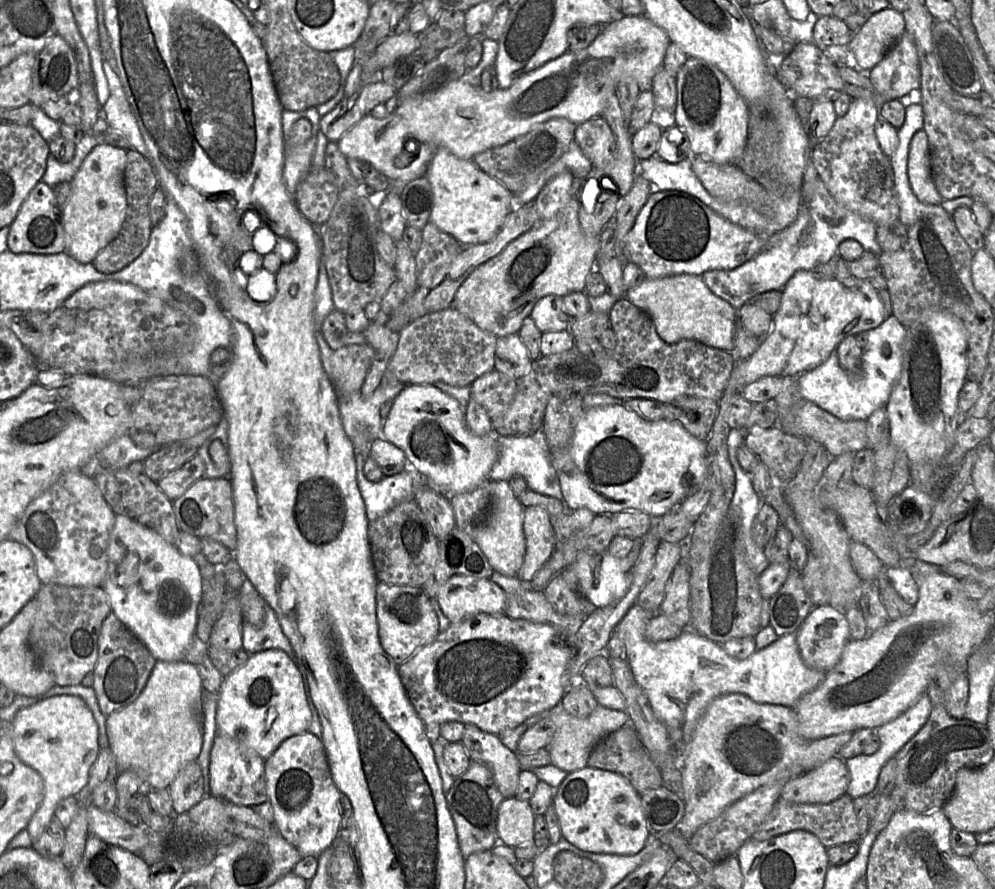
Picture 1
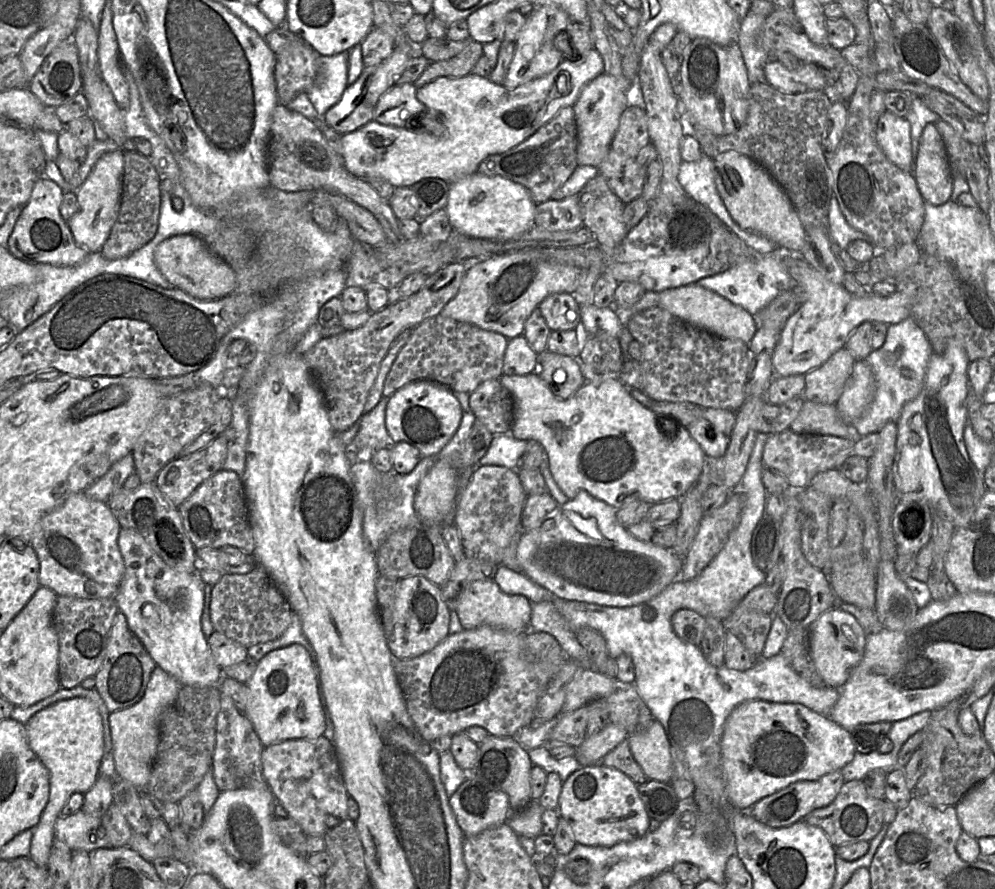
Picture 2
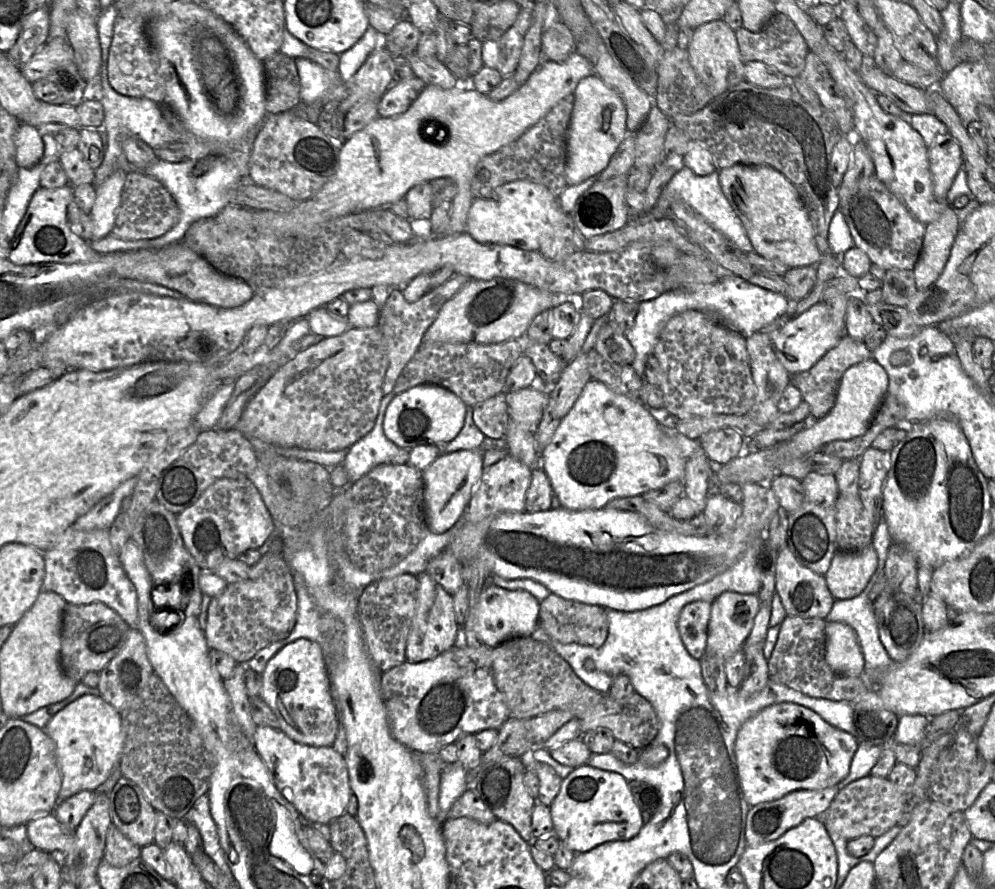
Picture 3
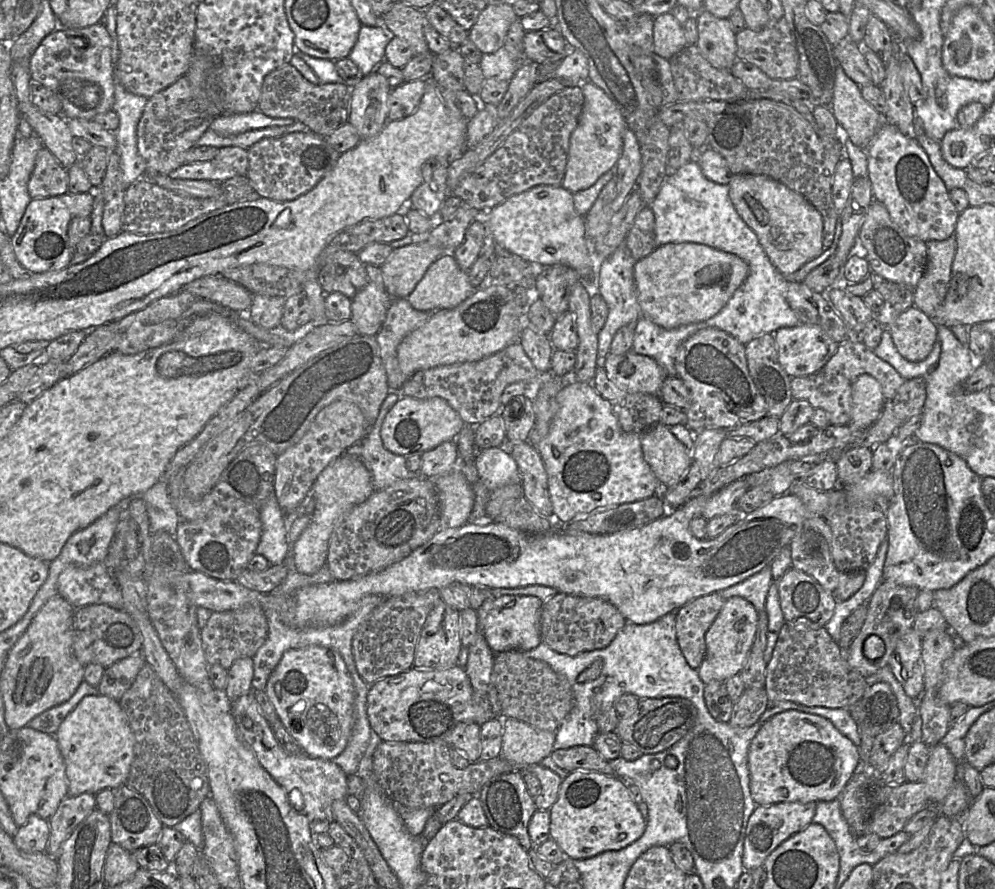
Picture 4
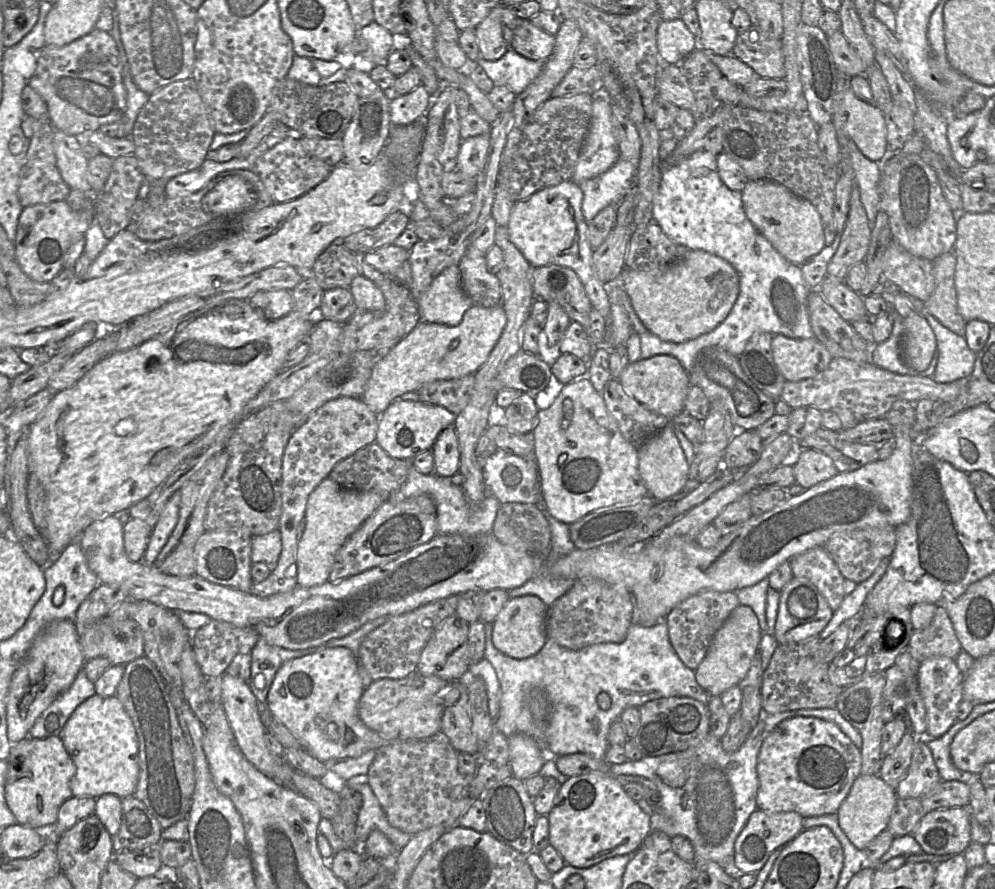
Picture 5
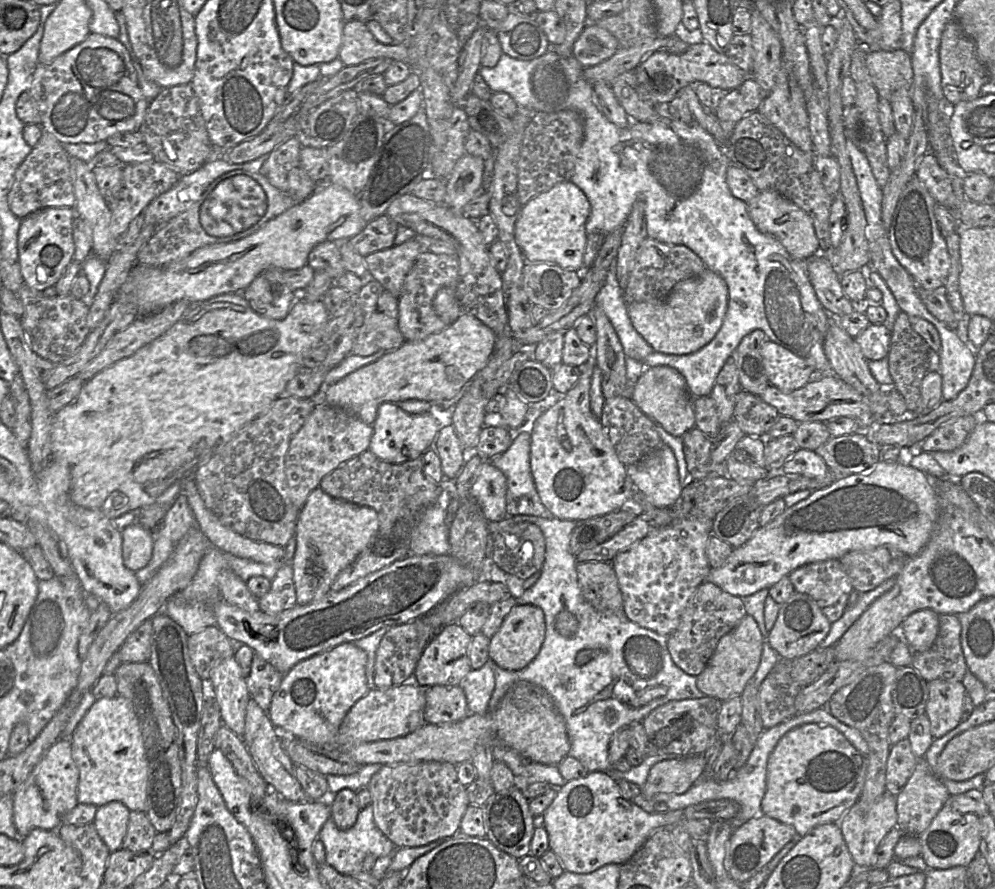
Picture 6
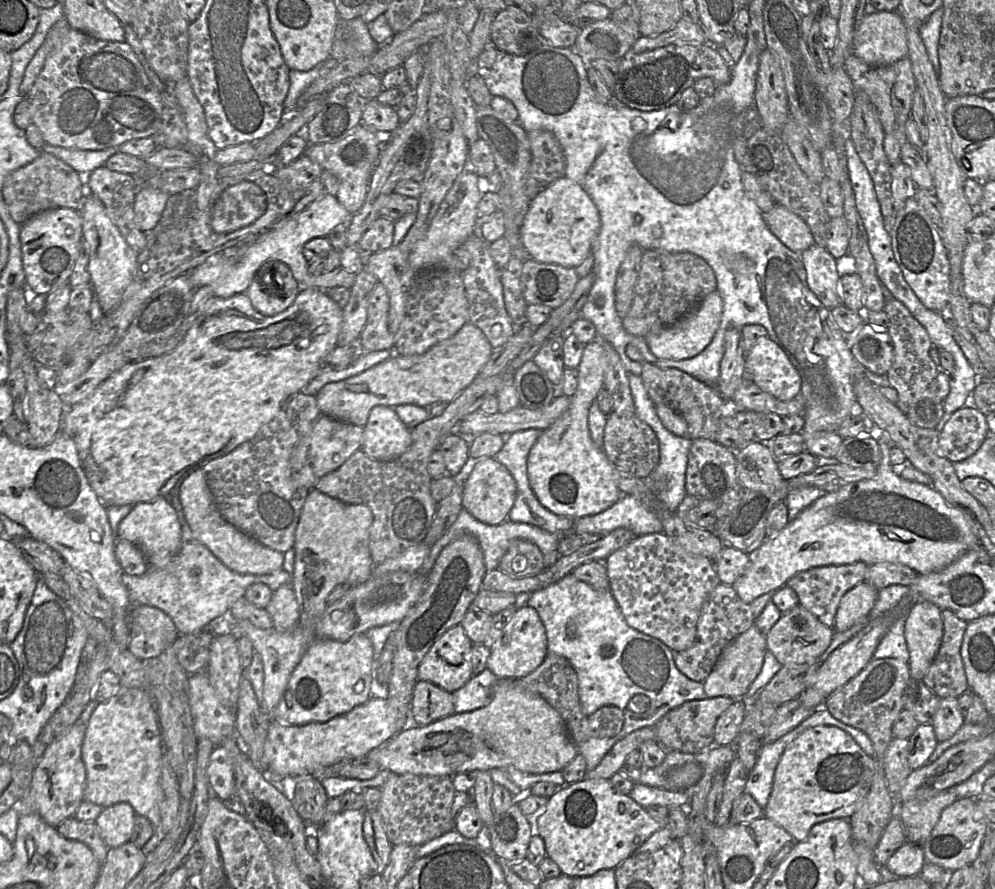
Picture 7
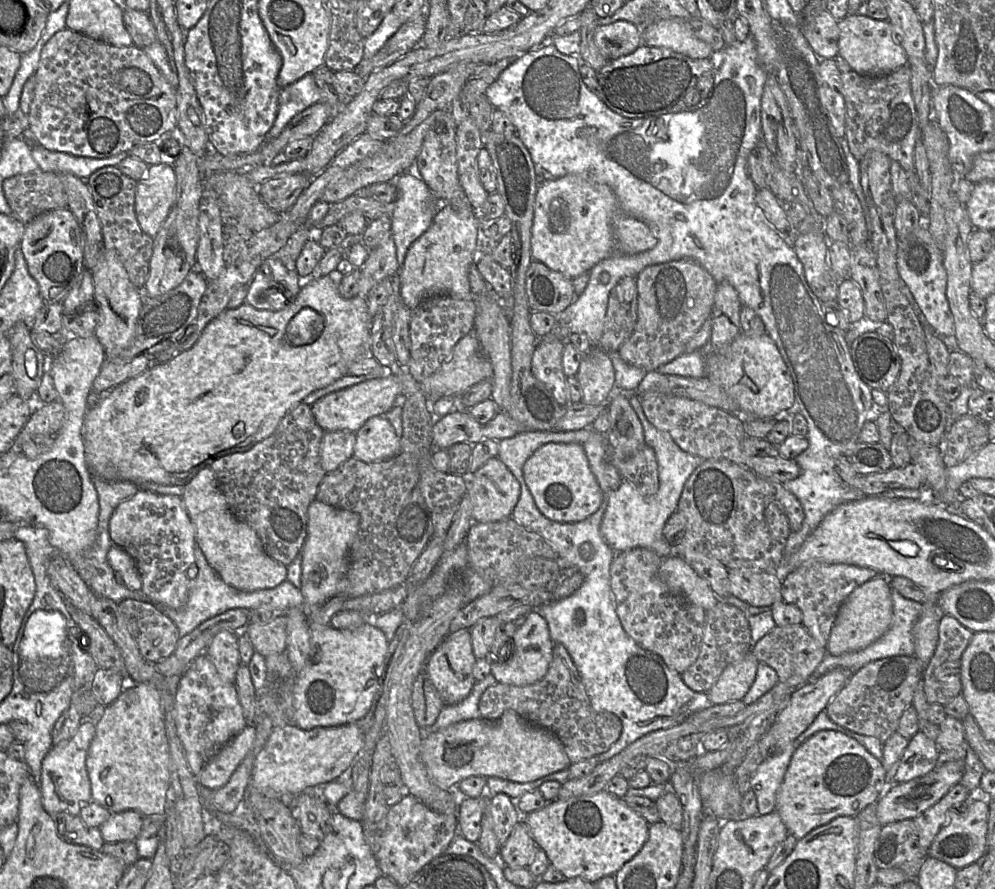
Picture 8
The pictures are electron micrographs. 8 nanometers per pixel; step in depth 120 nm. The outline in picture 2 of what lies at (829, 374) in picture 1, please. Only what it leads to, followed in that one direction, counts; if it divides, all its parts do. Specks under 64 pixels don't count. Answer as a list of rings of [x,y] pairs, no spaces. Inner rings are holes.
[[[911,317],[888,325],[883,345],[865,359],[872,368],[876,389],[874,399],[865,414],[850,424],[856,436],[879,432],[886,424],[898,420],[904,405],[921,392],[928,360],[933,352],[924,331]]]

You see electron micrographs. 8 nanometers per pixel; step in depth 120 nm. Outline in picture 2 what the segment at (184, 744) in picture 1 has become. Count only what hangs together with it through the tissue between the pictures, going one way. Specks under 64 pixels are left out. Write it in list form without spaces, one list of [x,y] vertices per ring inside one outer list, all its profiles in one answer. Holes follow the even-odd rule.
[[[156,665],[141,700],[129,708],[109,712],[116,776],[130,782],[140,791],[144,790],[149,782],[157,756],[159,717],[167,707],[175,702],[181,687],[182,685],[175,677]]]

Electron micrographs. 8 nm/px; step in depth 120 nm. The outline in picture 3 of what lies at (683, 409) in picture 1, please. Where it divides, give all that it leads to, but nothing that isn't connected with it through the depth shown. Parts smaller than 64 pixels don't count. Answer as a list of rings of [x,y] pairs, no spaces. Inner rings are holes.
[[[732,428],[705,433],[698,442],[710,461],[721,466],[741,455],[747,445],[747,439]]]

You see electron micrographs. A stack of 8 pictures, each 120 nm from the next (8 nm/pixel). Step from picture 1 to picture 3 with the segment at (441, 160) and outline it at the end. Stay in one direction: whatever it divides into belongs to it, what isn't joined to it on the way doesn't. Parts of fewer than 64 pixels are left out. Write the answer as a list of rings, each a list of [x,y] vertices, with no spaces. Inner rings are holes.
[[[513,181],[497,187],[488,198],[473,199],[468,212],[466,233],[481,243],[495,243],[539,251],[544,234],[561,231],[567,215],[544,185],[531,181]]]

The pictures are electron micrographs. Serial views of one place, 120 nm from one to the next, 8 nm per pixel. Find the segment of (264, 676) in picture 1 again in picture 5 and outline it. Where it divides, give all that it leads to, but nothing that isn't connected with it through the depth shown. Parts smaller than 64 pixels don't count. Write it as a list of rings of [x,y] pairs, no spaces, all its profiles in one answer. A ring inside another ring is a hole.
[[[319,648],[281,665],[269,689],[266,707],[299,740],[304,749],[330,765],[340,759],[359,757],[368,750],[377,750],[391,742],[369,729],[360,719],[358,703],[364,690],[356,658],[349,649]]]

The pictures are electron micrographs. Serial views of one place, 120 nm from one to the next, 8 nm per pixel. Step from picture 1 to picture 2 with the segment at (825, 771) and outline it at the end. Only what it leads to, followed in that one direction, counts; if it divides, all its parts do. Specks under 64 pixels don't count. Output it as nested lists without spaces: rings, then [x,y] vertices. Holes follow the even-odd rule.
[[[841,771],[828,773],[815,781],[796,782],[762,798],[748,811],[755,820],[771,829],[780,829],[802,820],[814,810],[828,806],[838,795],[844,781]]]

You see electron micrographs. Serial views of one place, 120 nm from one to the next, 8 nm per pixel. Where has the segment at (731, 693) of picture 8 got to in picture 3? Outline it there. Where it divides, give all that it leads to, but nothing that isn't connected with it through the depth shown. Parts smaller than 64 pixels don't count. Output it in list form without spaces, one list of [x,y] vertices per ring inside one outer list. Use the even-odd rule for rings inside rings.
[[[726,591],[719,595],[712,603],[708,624],[707,654],[717,654],[724,660],[735,652],[742,650],[743,645],[754,626],[755,617],[760,608],[758,595],[740,594]]]

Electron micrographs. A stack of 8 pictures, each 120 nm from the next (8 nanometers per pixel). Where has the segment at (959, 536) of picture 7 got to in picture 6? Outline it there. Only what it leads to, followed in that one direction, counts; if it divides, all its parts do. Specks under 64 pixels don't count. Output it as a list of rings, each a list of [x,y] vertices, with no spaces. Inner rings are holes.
[[[880,461],[870,470],[837,478],[826,487],[815,489],[811,495],[785,511],[765,526],[760,526],[742,546],[734,548],[725,564],[711,569],[707,580],[724,591],[739,597],[752,595],[764,588],[770,589],[795,569],[809,563],[840,559],[851,551],[872,550],[882,545],[892,545],[908,558],[920,553],[931,539],[938,525],[940,499],[926,474],[910,465]],[[745,571],[755,571],[754,582],[748,582]]]

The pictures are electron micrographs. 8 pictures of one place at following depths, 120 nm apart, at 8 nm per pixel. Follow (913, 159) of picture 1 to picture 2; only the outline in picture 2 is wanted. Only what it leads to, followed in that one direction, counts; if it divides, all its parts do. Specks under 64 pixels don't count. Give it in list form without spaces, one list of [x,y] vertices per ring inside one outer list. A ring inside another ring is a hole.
[[[934,124],[927,125],[921,135],[912,175],[926,204],[941,206],[949,201],[954,177],[944,142]]]

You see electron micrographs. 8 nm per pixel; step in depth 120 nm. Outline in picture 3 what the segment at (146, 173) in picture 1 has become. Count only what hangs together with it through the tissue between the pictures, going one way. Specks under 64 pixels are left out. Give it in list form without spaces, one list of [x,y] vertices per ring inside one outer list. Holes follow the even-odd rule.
[[[129,171],[121,193],[116,219],[110,234],[122,240],[153,239],[176,225],[179,207],[172,195],[155,178],[139,171]]]

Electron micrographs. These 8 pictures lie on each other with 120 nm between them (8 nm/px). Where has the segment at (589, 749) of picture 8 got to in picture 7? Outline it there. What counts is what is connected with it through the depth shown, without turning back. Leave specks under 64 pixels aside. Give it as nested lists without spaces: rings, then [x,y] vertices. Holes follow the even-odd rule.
[[[548,654],[543,663],[536,668],[531,674],[523,678],[501,678],[497,679],[493,684],[492,695],[494,693],[494,689],[499,684],[513,684],[515,688],[522,688],[528,692],[537,694],[545,699],[563,718],[568,733],[572,739],[572,741],[578,745],[582,742],[587,741],[590,738],[609,738],[616,736],[624,722],[624,717],[622,711],[615,706],[604,706],[598,709],[593,714],[587,716],[582,712],[579,694],[578,694],[578,677],[576,671],[574,670],[571,663],[563,656],[557,654]]]

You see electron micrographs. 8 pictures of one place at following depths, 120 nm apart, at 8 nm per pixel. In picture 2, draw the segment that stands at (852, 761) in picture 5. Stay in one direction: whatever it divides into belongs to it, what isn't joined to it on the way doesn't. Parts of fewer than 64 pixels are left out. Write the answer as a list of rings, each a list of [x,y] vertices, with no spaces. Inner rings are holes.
[[[762,700],[746,701],[732,710],[725,722],[720,745],[725,793],[735,809],[741,811],[749,811],[762,798],[793,783],[815,781],[828,773],[840,771],[856,754],[850,732],[828,716],[817,714],[802,704]]]

